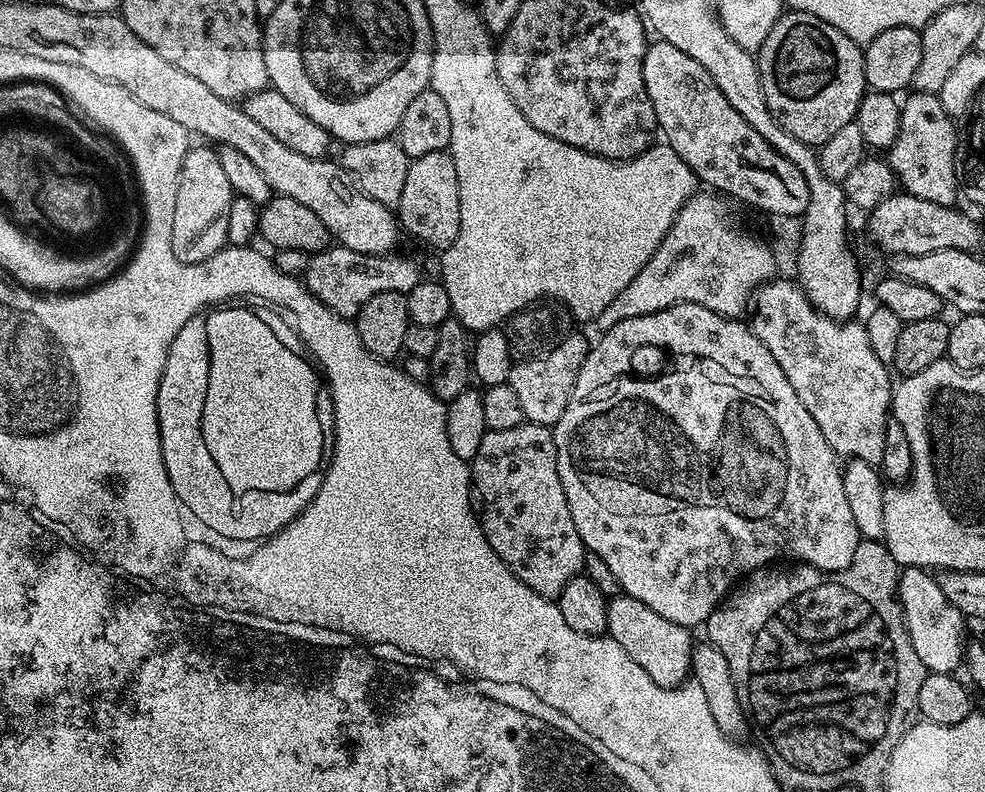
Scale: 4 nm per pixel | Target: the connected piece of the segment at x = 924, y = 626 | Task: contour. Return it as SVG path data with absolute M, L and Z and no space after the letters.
M905 567L900 574L900 584L896 587L900 608L904 611L904 624L908 627L908 637L914 646L914 654L922 658L929 672L955 673L965 663L964 624L966 617L942 594L940 581L931 571L923 568Z

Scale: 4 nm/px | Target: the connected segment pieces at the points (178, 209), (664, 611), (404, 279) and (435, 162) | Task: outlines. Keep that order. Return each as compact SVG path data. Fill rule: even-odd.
M189 147L178 178L178 194L174 202L172 245L174 254L184 264L194 264L210 258L228 244L230 202L234 195L230 178L222 171L215 147Z
M694 302L675 304L666 310L658 310L654 314L642 314L638 318L626 318L618 322L608 332L603 333L600 341L593 343L588 349L586 362L582 362L582 370L578 370L578 382L574 382L574 390L570 394L570 402L566 402L566 410L562 410L562 418L552 428L552 437L556 447L556 461L558 462L558 478L562 482L562 490L566 490L566 502L570 506L570 518L574 518L574 526L578 526L578 534L582 538L585 549L606 562L610 566L611 573L620 583L620 591L630 598L638 598L642 606L650 606L654 614L668 619L670 622L678 622L678 626L689 630L703 625L708 616L716 608L720 607L730 589L741 578L747 577L758 568L771 565L773 562L799 562L804 566L820 568L823 572L841 572L850 566L854 554L861 542L861 534L854 522L854 514L846 503L846 490L844 489L844 473L841 461L833 448L826 442L822 430L818 430L818 422L810 418L810 410L802 406L798 394L794 394L794 386L786 374L782 374L782 366L774 362L774 354L766 350L764 343L753 334L747 323L731 316L723 316L714 310L706 310L706 306L698 306ZM684 336L688 336L688 344L696 348L700 356L708 364L728 364L726 379L730 382L743 382L744 393L750 396L751 404L756 408L744 408L744 412L732 412L732 408L680 408L680 414L670 414L662 408L652 408L652 414L646 420L630 420L636 416L630 414L602 414L606 408L592 408L590 398L598 396L594 392L598 386L606 384L612 378L622 378L622 374L628 373L628 380L637 380L635 373L631 371L630 361L635 349L642 346L654 346L671 354L675 348L684 344ZM758 402L764 402L764 408L758 408Z
M329 246L309 259L302 283L324 303L325 308L334 310L334 314L355 318L362 310L362 306L366 306L366 302L374 298L374 294L406 294L414 290L414 286L418 286L422 278L419 266L408 256L396 255L362 254L343 246Z
M445 150L434 154L422 154L409 163L406 170L406 183L402 189L402 198L395 208L398 223L405 233L408 232L416 240L429 244L435 250L443 250L454 246L454 238L458 238L458 226L462 218L460 209L460 191L458 190L458 170L454 170L452 153Z

